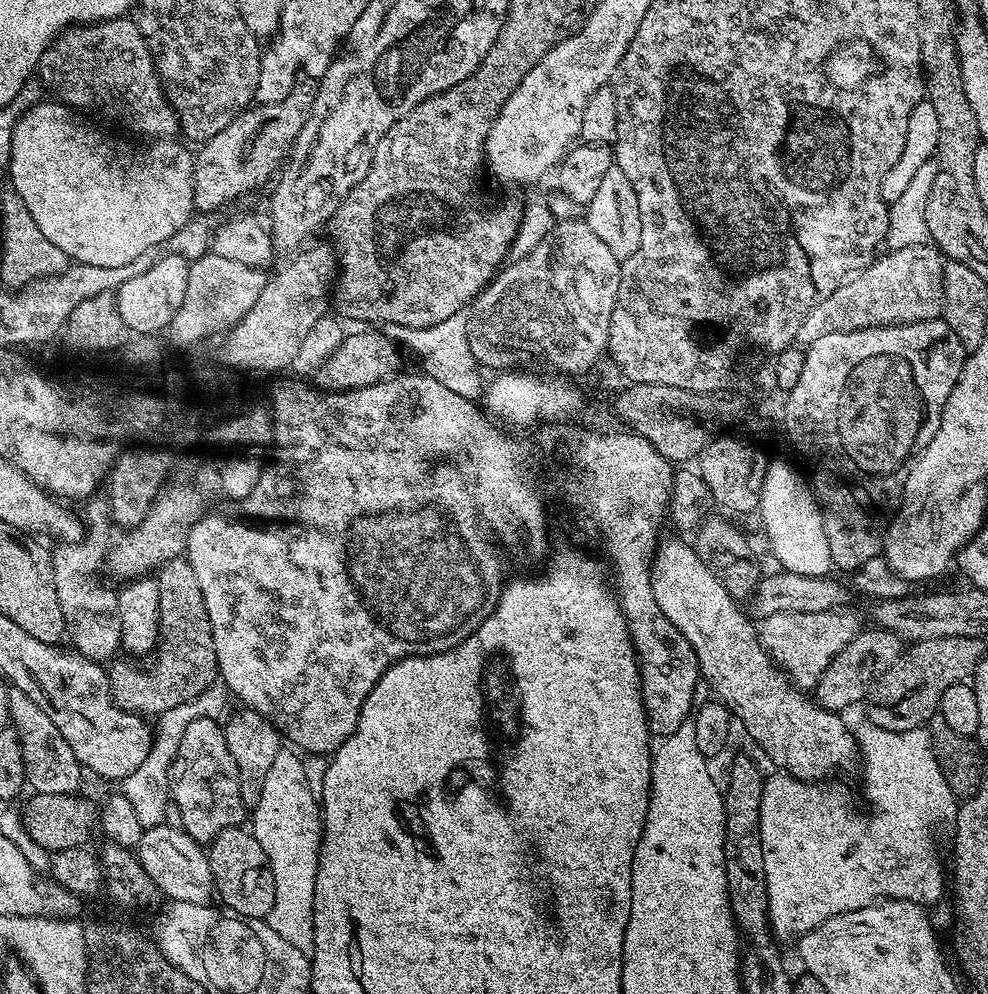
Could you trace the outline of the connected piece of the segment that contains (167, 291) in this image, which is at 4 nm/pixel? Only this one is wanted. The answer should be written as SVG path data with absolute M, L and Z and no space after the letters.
M161 255L143 274L122 282L114 293L118 302L118 312L122 314L122 322L126 322L129 333L136 336L156 336L167 329L168 324L178 314L178 306L182 306L182 298L186 295L186 278L189 261L180 256Z

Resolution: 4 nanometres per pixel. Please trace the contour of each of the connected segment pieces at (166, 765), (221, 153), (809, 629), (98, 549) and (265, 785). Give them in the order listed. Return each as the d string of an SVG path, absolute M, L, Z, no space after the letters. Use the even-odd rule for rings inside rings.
M219 676L207 687L196 699L183 699L177 701L174 707L164 711L153 727L152 744L150 754L146 756L145 761L133 774L130 774L122 781L119 781L118 790L123 796L129 799L134 807L134 812L138 817L138 822L144 829L161 825L164 821L166 808L170 806L170 793L168 790L169 778L168 772L172 768L173 758L177 754L178 746L181 745L183 731L188 725L198 717L210 717L219 719L226 706L226 700L229 700L230 693L225 686L225 682Z
M304 78L297 79L296 85L290 90L290 94L286 94L286 98L269 104L253 103L237 112L230 126L226 126L226 130L214 134L214 138L203 141L198 150L204 156L196 152L194 158L204 160L204 168L200 168L200 164L194 159L192 162L195 211L216 212L223 204L238 199L243 192L252 192L255 188L262 187L268 179L271 181L285 163L302 126L308 121L312 98L310 84L308 88ZM240 156L244 156L244 168L240 168ZM232 160L236 160L236 168L232 168Z
M848 611L770 614L770 618L759 621L759 638L768 657L775 662L777 668L787 673L795 687L812 690L820 683L826 666L830 666L842 646L846 646L846 642L853 640L862 630L859 618Z
M92 498L87 501L88 509L82 512L86 529L77 544L57 543L51 549L54 566L54 582L58 590L58 602L62 606L67 635L72 636L71 647L87 660L108 662L121 651L122 618L118 618L118 598L113 589L99 584L92 575L106 564L106 549L114 539L112 517L108 515L108 501Z
M292 750L279 752L266 773L266 782L262 782L262 794L250 812L250 831L254 838L258 838L258 846L262 846L274 874L274 906L266 918L268 925L272 927L274 934L280 935L285 942L290 942L290 946L311 953L314 946L314 878L318 874L322 813L318 797L310 794L310 786L306 786L303 759L295 751L288 751Z

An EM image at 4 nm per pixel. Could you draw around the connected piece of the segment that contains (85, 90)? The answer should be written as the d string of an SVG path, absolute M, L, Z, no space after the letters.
M135 19L100 20L97 24L65 28L42 54L35 75L38 80L40 76L59 103L67 104L73 110L97 112L140 136L152 136L148 138L177 135L176 111L164 97L156 63Z

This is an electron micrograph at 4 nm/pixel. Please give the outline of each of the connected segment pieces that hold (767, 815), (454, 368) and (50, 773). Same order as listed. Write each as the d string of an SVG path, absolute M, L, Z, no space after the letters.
M871 726L865 727L864 733L859 733L858 736L858 752L862 757L864 764L864 796L868 799L868 804L872 809L869 812L864 812L859 816L858 813L852 812L852 808L848 805L848 800L840 792L835 792L832 788L824 788L828 786L821 786L816 782L809 782L806 780L798 780L795 776L789 776L784 774L775 774L776 776L767 777L764 780L764 789L762 790L762 806L760 807L760 841L762 842L762 862L764 863L764 869L766 870L766 890L768 891L768 922L769 925L777 937L781 941L793 938L799 938L805 936L807 932L814 931L819 924L823 924L824 921L829 920L831 916L840 916L843 912L853 912L854 910L862 910L866 906L877 903L885 898L889 900L908 900L912 904L918 904L921 906L929 906L928 904L936 904L943 898L944 892L946 896L946 868L940 865L940 856L936 853L936 836L935 832L943 824L951 825L956 819L956 813L958 811L958 798L950 790L950 786L946 786L946 778L942 774L942 770L938 766L938 758L936 757L936 751L932 749L932 736L929 734L927 727L915 728L914 730L906 730L905 732L891 732L890 730L882 730L881 728L873 728Z
M467 311L454 314L446 318L446 322L438 322L429 328L396 328L394 334L420 359L420 364L424 367L421 369L450 390L454 390L454 394L469 398L481 395L486 376L483 376L485 373L478 367L474 354L470 354Z
M9 687L11 727L16 729L18 738L22 742L22 762L24 763L24 779L29 789L36 794L64 794L71 796L79 793L80 775L82 769L78 758L74 758L74 750L70 750L70 742L62 738L62 733L54 722L50 722L50 714L34 702L22 690Z

